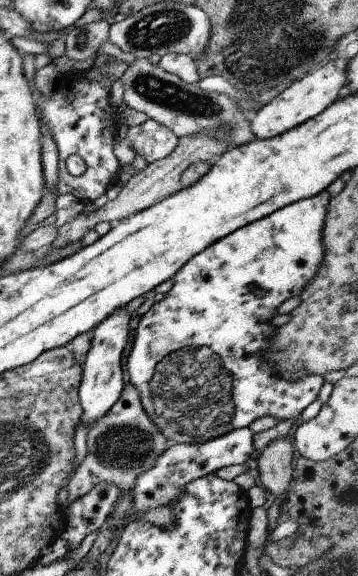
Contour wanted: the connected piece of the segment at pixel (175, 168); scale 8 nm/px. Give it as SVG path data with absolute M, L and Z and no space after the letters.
M225 125L220 126L220 133L213 138L206 134L196 134L195 136L183 136L178 138L178 144L173 148L173 151L167 157L160 160L155 160L150 164L147 164L145 169L140 173L133 174L128 181L125 183L124 187L118 192L117 197L114 200L107 200L105 204L98 208L96 211L89 213L88 215L82 215L79 213L74 221L64 223L61 227L56 229L55 237L52 242L46 247L47 251L54 250L63 247L65 244L81 241L83 233L87 229L93 229L99 222L119 222L123 218L128 218L149 206L157 203L163 198L174 194L179 189L181 173L190 164L195 163L199 160L211 159L211 156L221 155L227 147L231 149L230 142L226 139Z

